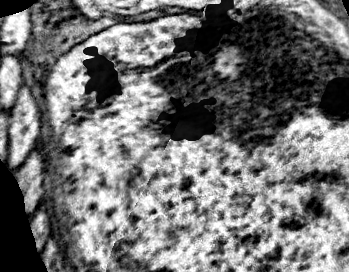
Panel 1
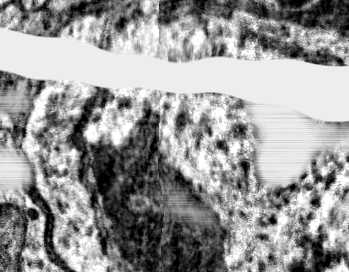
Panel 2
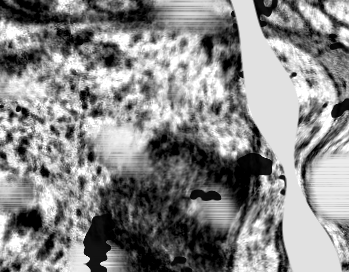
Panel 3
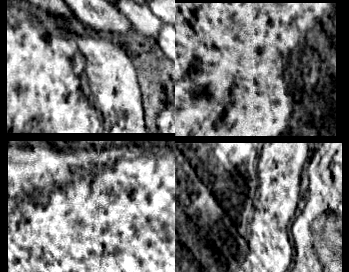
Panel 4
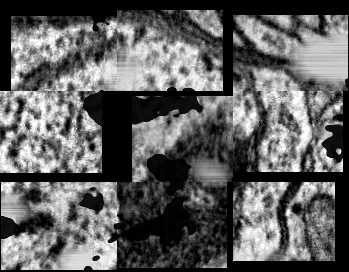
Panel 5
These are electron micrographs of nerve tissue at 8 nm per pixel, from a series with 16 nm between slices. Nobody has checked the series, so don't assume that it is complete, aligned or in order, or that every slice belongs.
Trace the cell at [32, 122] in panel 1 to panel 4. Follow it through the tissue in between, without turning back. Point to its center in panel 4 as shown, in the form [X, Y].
[97, 13]

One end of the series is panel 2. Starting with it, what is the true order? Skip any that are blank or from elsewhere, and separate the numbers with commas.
2, 5, 3, 4, 1

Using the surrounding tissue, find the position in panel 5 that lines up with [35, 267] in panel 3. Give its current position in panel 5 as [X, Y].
[47, 263]

